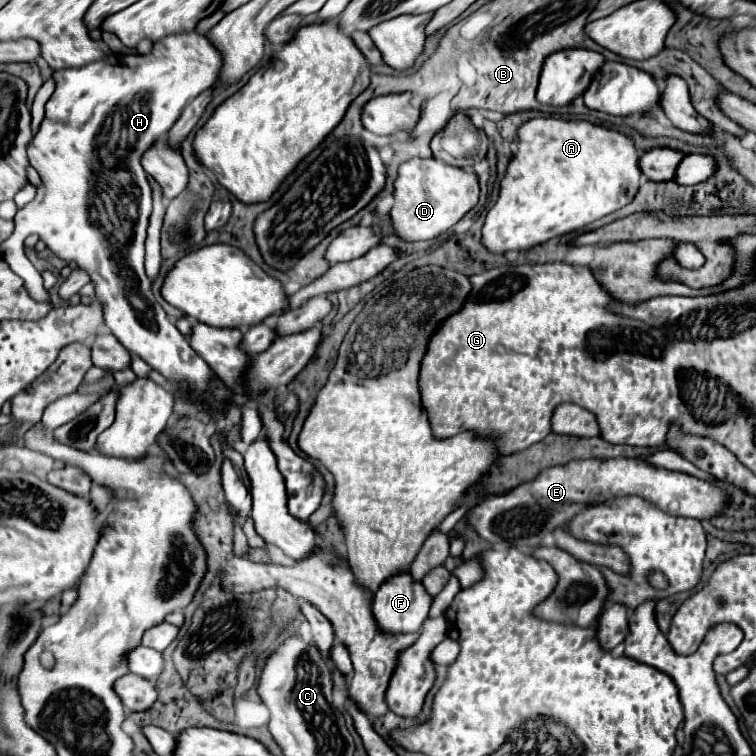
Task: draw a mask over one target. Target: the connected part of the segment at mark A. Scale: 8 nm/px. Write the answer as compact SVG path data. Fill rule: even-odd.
M533 118L525 122L517 134L519 140L501 182L499 200L489 210L483 226L483 244L491 252L527 250L549 238L577 232L587 224L627 206L643 182L643 172L639 168L639 156L643 152L635 146L635 140L623 132L587 120Z

